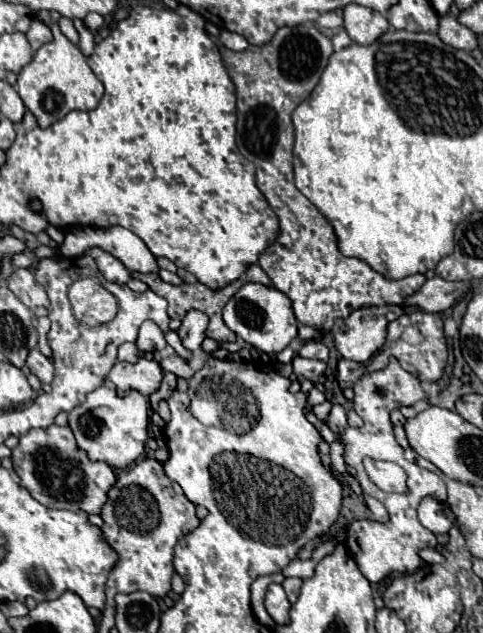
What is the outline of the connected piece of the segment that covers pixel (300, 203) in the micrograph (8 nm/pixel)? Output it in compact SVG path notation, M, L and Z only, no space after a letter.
M298 25L280 27L272 41L262 47L250 45L240 53L220 47L220 53L236 85L236 147L256 165L256 185L280 221L276 241L260 255L258 263L272 285L290 297L298 323L328 333L338 317L348 317L360 307L402 305L408 295L424 285L426 277L416 273L401 280L390 280L376 273L366 261L344 257L338 249L334 227L294 185L294 127L290 115L312 93L324 73L334 53L332 41L314 25Z

